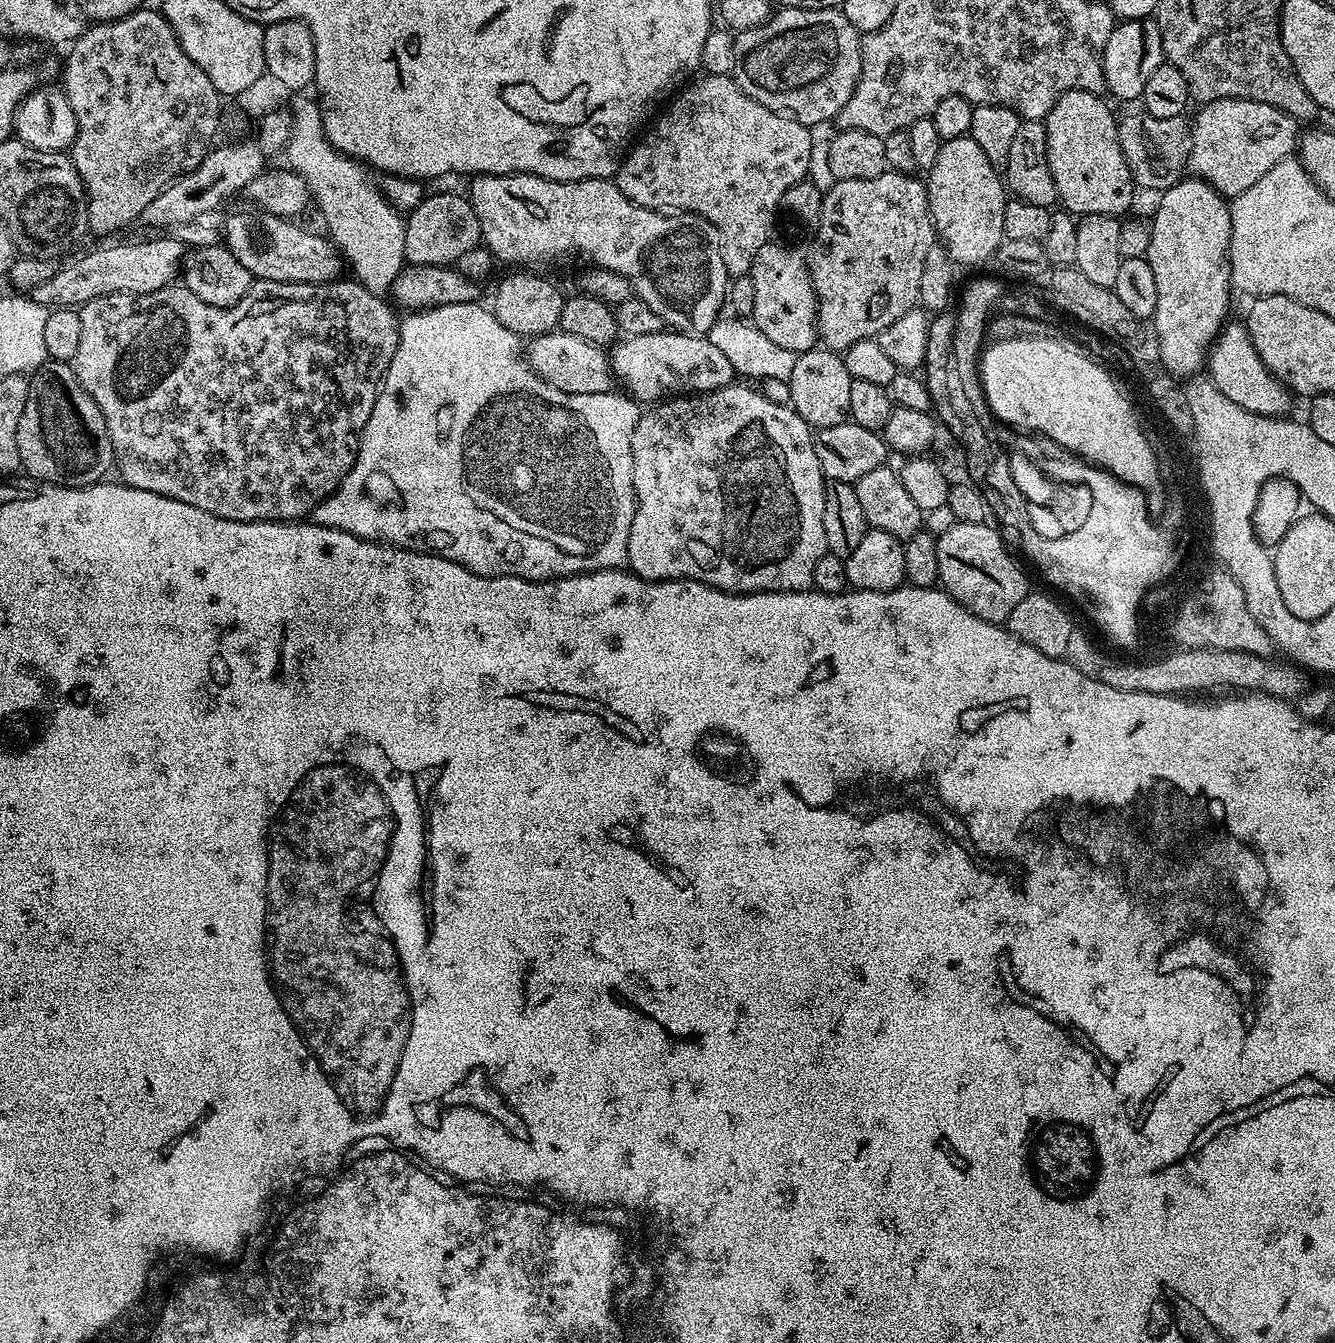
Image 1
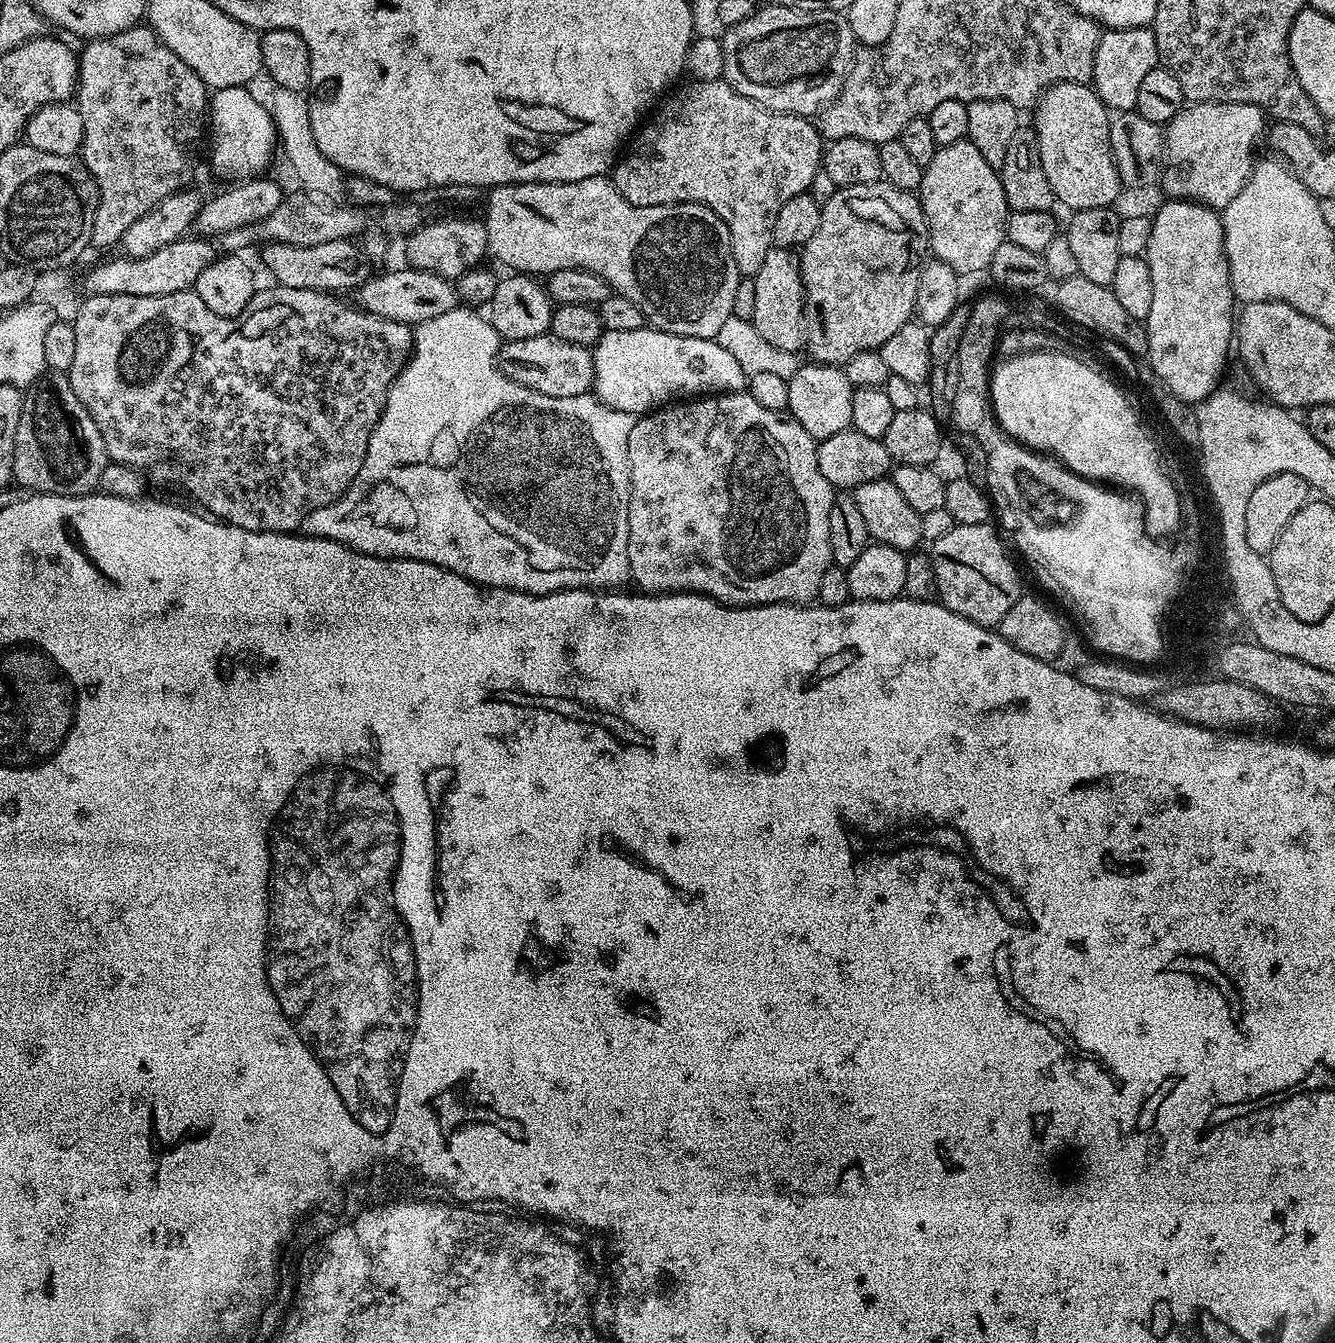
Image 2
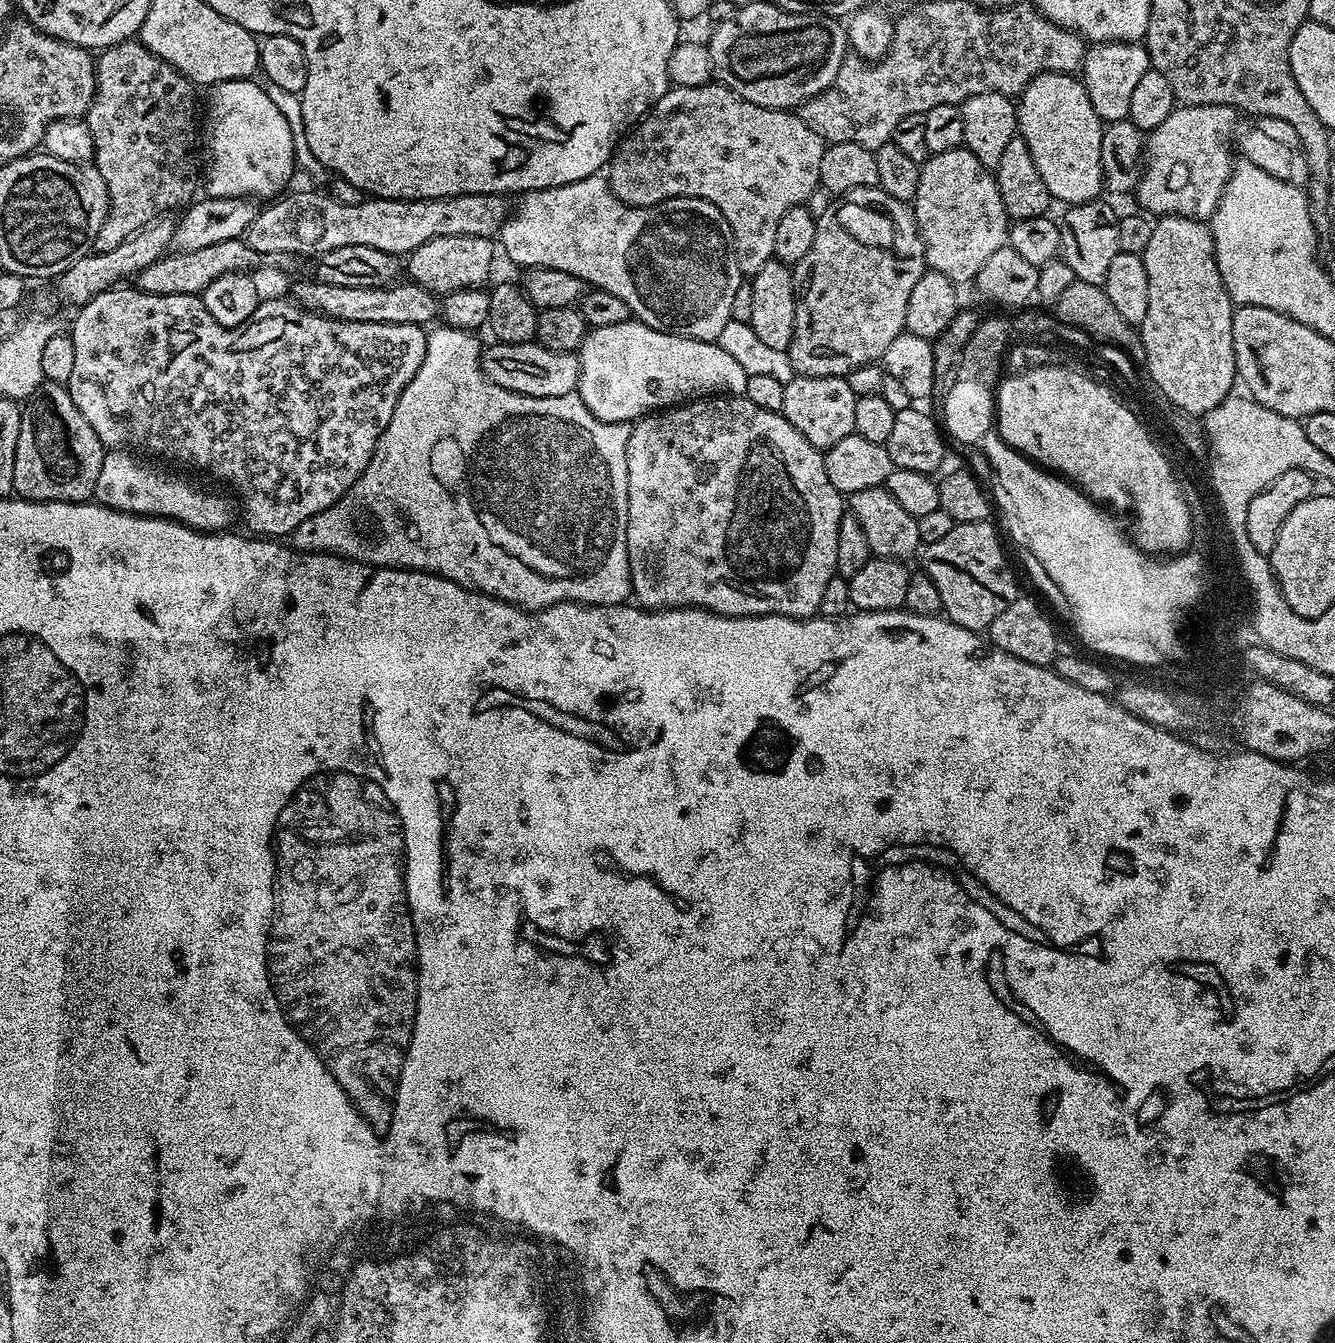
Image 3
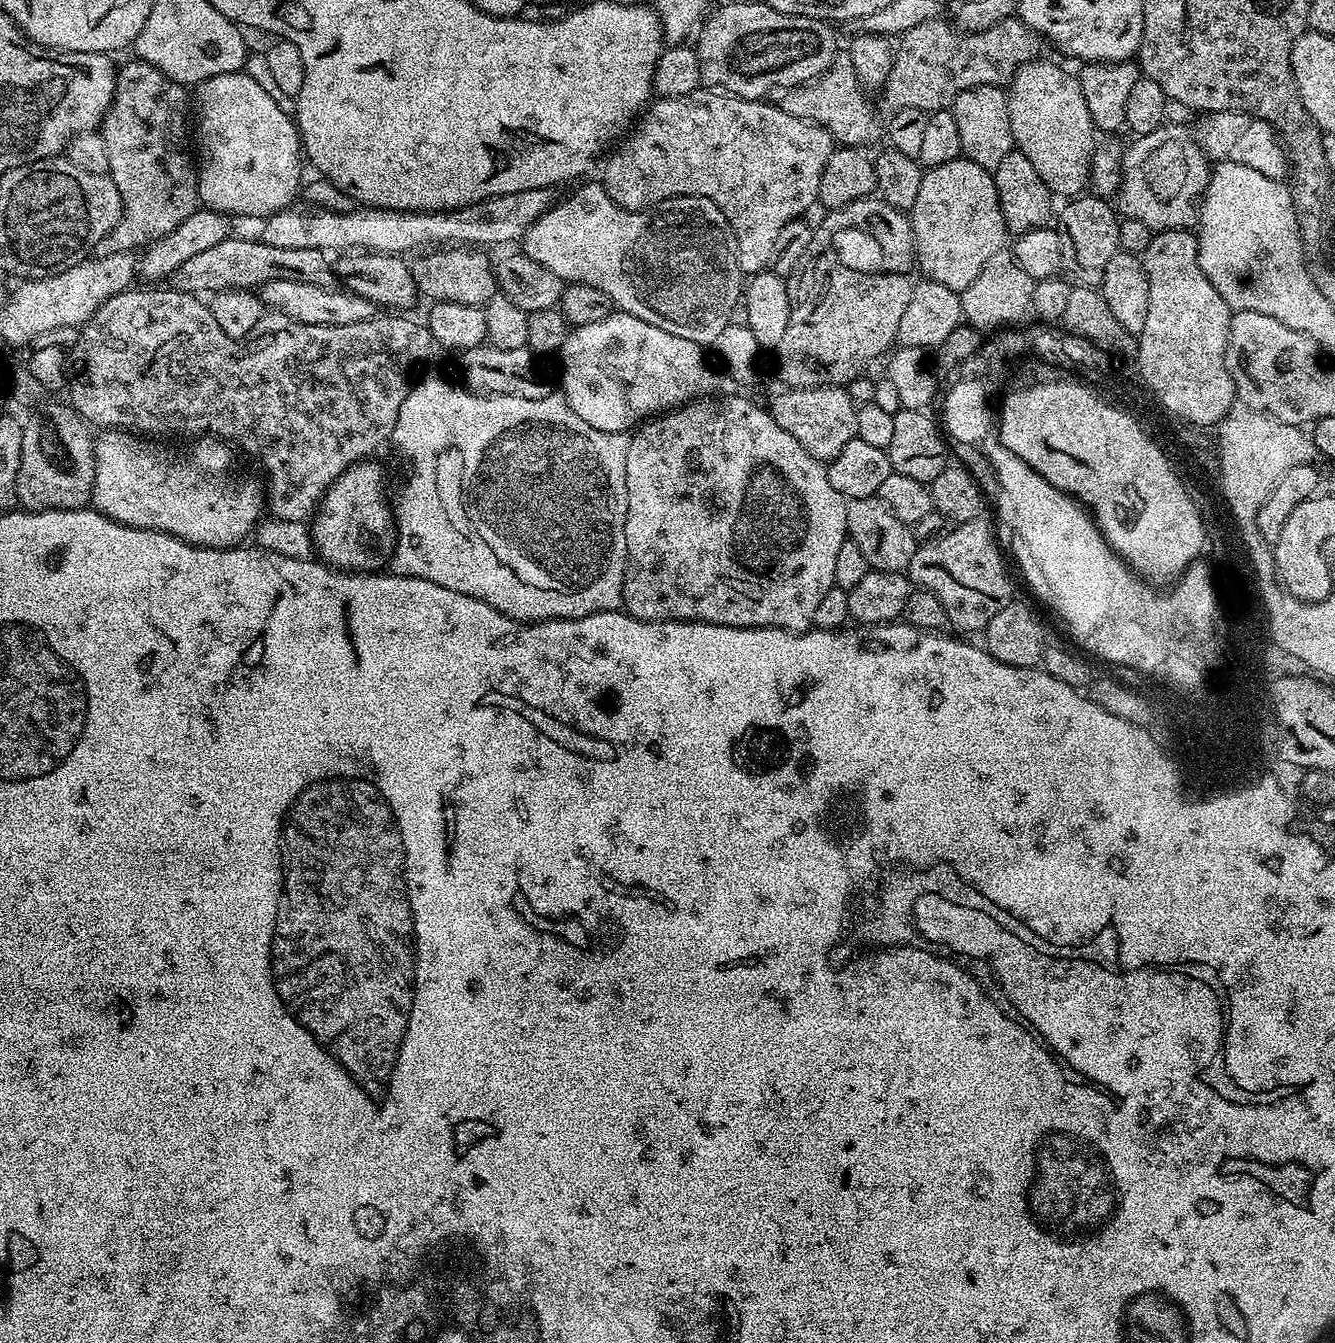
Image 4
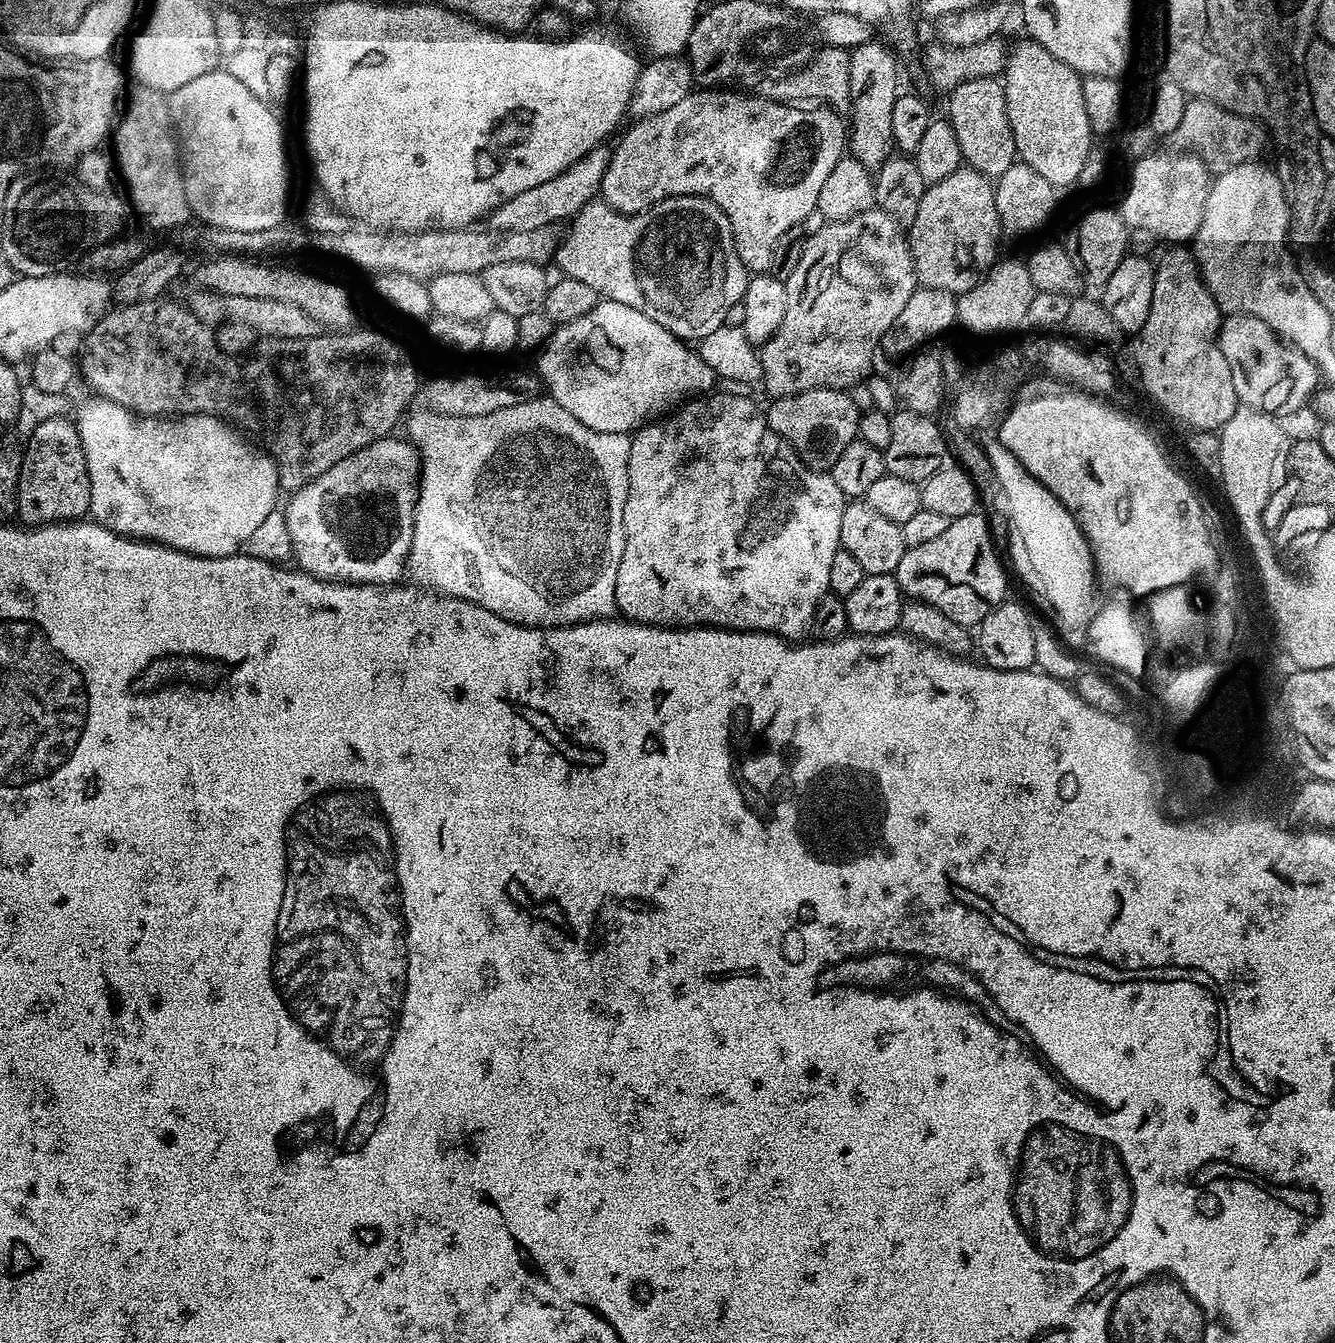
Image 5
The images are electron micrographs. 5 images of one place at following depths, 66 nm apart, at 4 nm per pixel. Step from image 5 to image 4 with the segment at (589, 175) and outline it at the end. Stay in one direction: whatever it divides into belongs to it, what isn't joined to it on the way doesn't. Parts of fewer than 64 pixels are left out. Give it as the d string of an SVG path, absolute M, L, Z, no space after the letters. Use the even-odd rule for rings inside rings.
M535 188L491 196L448 212L392 211L389 208L358 206L349 213L337 213L325 206L289 206L263 221L260 239L264 244L287 249L318 249L323 252L364 249L392 255L408 254L408 251L416 248L448 243L488 246L484 244L502 244L521 239L525 230L553 203L551 189Z

